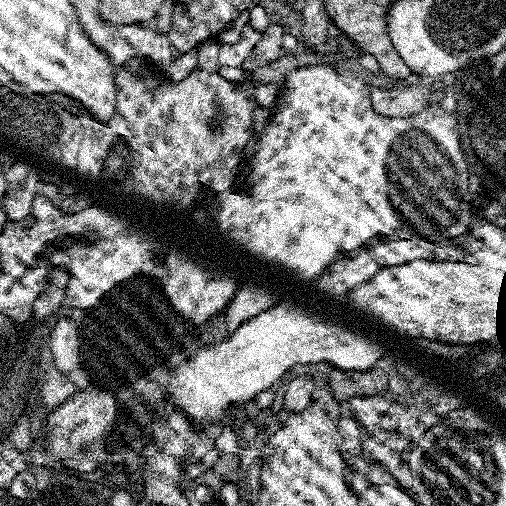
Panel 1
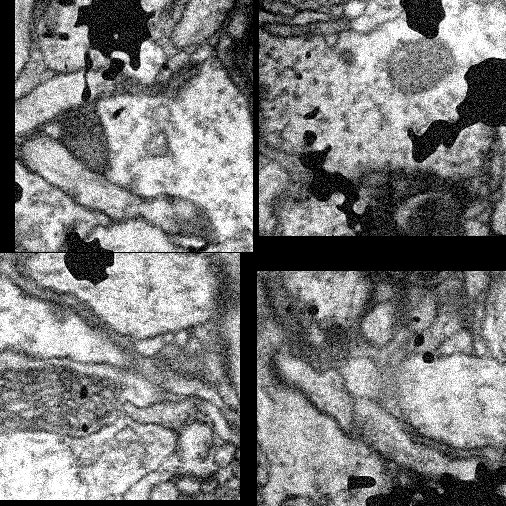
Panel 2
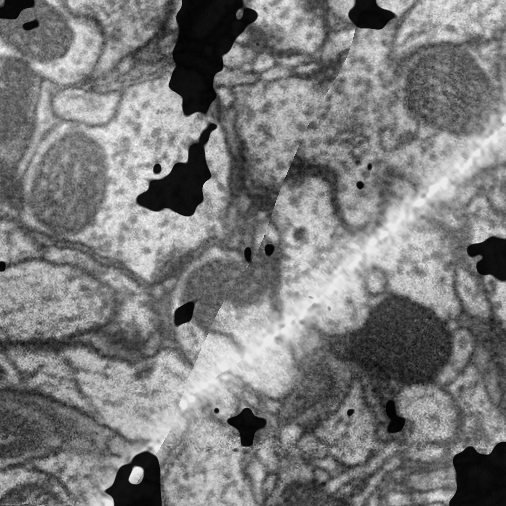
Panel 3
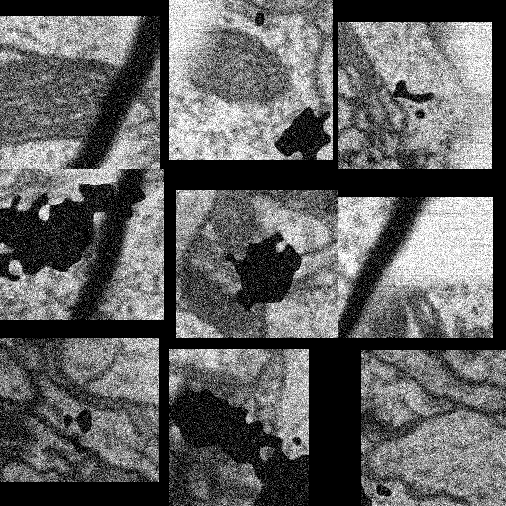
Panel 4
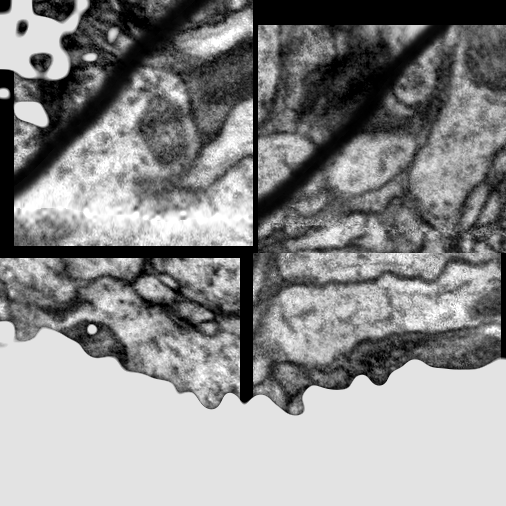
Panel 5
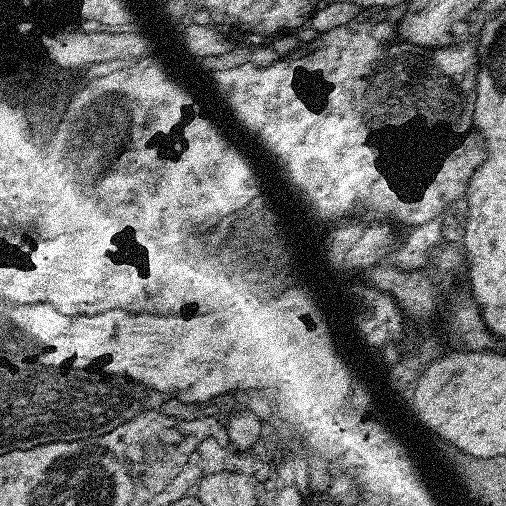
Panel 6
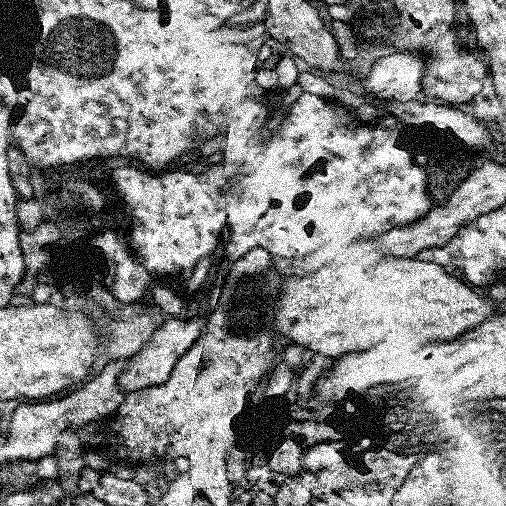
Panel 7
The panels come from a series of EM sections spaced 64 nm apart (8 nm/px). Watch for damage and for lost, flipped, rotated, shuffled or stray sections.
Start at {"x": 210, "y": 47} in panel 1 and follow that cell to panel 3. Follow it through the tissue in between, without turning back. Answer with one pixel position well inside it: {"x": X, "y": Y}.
{"x": 289, "y": 61}

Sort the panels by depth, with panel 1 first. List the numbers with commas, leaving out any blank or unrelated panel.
1, 3, 6, 5, 4, 7, 2

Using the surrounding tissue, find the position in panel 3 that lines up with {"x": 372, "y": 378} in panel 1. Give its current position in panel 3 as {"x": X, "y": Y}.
{"x": 123, "y": 444}

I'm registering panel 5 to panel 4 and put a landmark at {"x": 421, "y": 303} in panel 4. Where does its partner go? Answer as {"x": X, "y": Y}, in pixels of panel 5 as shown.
{"x": 448, "y": 40}

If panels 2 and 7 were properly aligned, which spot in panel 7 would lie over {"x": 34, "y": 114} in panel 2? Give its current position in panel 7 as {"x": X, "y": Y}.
{"x": 489, "y": 150}

